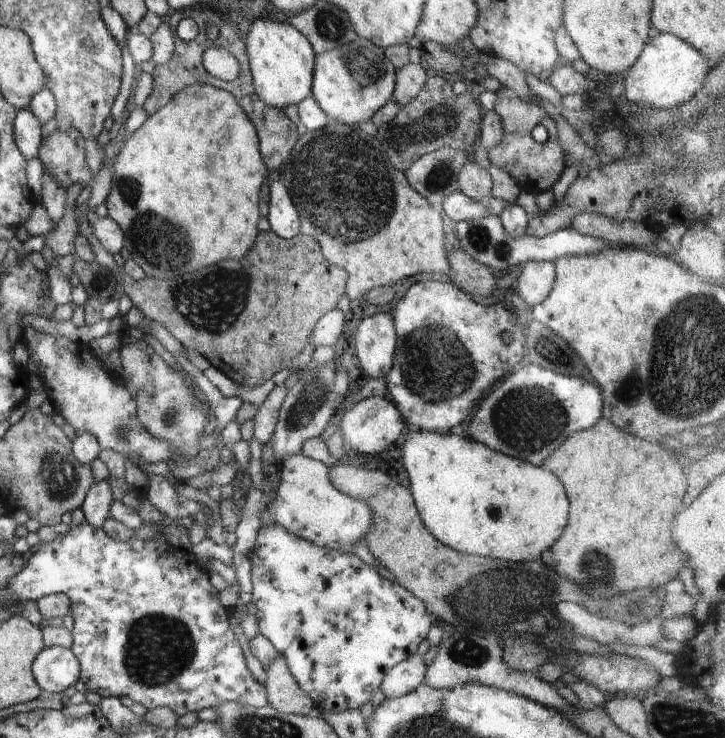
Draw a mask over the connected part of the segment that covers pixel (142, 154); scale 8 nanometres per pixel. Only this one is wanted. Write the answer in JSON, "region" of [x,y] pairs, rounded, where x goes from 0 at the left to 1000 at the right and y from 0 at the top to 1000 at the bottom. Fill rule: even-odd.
{"region":[[[266,114],[254,118],[237,131],[234,138],[230,138],[222,148],[204,157],[199,168],[182,184],[171,190],[166,206],[156,217],[154,249],[145,275],[149,283],[148,291],[166,306],[171,316],[170,333],[174,336],[174,341],[179,344],[179,350],[185,355],[189,355],[196,362],[201,375],[232,377],[234,371],[246,371],[246,366],[251,366],[251,363],[270,366],[276,360],[298,358],[303,352],[314,352],[314,350],[317,352],[331,352],[339,347],[359,314],[356,312],[357,295],[360,294],[356,293],[356,260],[359,260],[359,252],[366,245],[372,245],[378,238],[372,234],[372,241],[367,241],[370,238],[370,226],[364,225],[359,209],[353,172],[339,157],[337,148],[328,141],[328,136],[313,122],[299,121],[292,115],[283,114]]]}

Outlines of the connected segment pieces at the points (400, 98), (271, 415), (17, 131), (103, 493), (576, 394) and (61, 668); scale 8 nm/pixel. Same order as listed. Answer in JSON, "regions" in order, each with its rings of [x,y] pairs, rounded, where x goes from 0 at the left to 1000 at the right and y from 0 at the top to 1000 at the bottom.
{"regions":[[[[563,85],[545,93],[545,123],[542,134],[553,144],[563,141],[589,110],[588,95],[579,85]]],[[[392,520],[381,522],[378,527],[368,535],[364,546],[356,551],[350,570],[349,593],[360,599],[363,603],[374,596],[379,575],[385,562],[386,551],[392,545],[396,533]]],[[[39,146],[26,149],[18,172],[22,195],[33,214],[37,218],[52,215],[55,194],[61,186],[61,179],[57,176],[58,168],[52,160]]],[[[149,649],[139,653],[130,652],[112,686],[117,696],[117,707],[138,715],[150,701],[156,679],[157,673]]],[[[714,493],[717,501],[703,504],[676,537],[668,538],[662,553],[648,569],[646,585],[655,598],[676,604],[701,619],[745,631],[786,588],[817,580],[832,564],[832,539],[826,524],[803,512],[786,512],[763,501],[750,501],[741,493]]],[[[61,877],[43,902],[47,919],[58,936],[87,939],[103,928],[112,915],[112,902],[98,878]]]]}

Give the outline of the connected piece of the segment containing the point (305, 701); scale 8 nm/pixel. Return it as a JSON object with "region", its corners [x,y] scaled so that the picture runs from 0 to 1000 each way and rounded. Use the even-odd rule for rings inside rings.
{"region":[[[383,886],[374,898],[363,904],[371,955],[388,966],[408,966],[437,970],[434,951],[401,915],[397,898]]]}

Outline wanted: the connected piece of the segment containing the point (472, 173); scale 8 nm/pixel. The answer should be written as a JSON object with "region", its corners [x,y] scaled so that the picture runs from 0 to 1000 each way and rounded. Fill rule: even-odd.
{"region":[[[646,217],[632,234],[632,249],[632,257],[644,267],[670,274],[679,257],[680,244],[672,230]]]}

